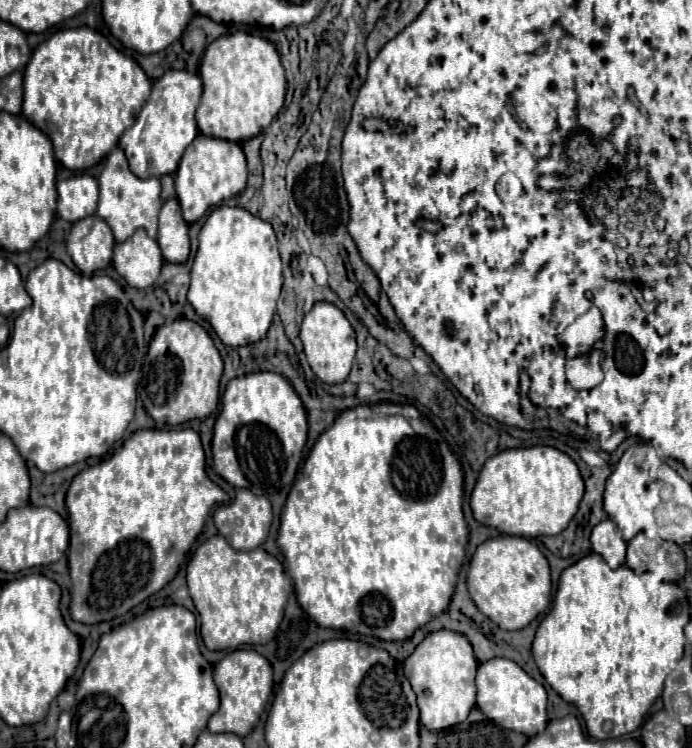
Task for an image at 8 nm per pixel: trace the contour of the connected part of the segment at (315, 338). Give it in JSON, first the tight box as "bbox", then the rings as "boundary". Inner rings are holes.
{"bbox":[301,302,355,384],"boundary":[[[317,302],[311,312],[303,318],[301,324],[301,340],[305,346],[305,356],[315,372],[315,376],[325,384],[341,384],[347,380],[353,360],[355,360],[355,332],[347,322],[345,314],[327,302]]]}

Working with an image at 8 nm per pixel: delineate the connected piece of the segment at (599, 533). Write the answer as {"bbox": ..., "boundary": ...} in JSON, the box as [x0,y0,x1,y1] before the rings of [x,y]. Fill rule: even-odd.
{"bbox":[589,520,627,568],"boundary":[[[603,520],[601,524],[597,524],[589,540],[591,540],[591,550],[599,554],[609,564],[609,568],[619,568],[625,562],[627,544],[621,538],[621,530],[615,522]]]}

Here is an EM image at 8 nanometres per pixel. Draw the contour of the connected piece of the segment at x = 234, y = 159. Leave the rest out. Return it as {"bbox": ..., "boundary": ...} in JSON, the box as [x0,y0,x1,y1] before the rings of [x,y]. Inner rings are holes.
{"bbox":[175,134,247,224],"boundary":[[[199,134],[185,150],[179,170],[175,172],[175,190],[187,224],[197,222],[209,208],[237,196],[247,184],[247,162],[237,142],[207,138]]]}

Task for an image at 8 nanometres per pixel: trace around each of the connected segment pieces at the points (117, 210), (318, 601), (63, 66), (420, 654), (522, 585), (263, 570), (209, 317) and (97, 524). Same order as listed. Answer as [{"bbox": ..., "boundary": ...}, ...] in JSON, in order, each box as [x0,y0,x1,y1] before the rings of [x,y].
[{"bbox":[97,148,163,242],"boundary":[[[115,148],[105,158],[105,168],[99,176],[99,206],[97,206],[97,216],[101,216],[111,226],[115,242],[127,240],[137,228],[143,228],[147,236],[155,236],[157,216],[159,216],[161,206],[163,206],[163,200],[161,200],[159,180],[157,178],[147,178],[147,180],[137,178],[129,170],[121,148]]]},{"bbox":[277,404,467,642],"boundary":[[[371,404],[371,406],[357,406],[351,410],[345,410],[339,414],[339,418],[333,422],[331,428],[327,428],[311,448],[301,474],[293,482],[293,488],[287,496],[283,514],[281,514],[281,526],[277,534],[277,546],[285,558],[287,574],[295,582],[295,594],[297,602],[303,608],[303,612],[321,628],[335,628],[345,630],[353,634],[373,636],[387,642],[403,642],[413,636],[413,632],[421,626],[425,626],[431,618],[447,610],[455,584],[457,574],[466,558],[467,548],[467,524],[463,518],[463,474],[457,458],[449,450],[447,442],[443,442],[441,434],[435,432],[435,428],[421,418],[415,406],[399,406],[399,404]]]},{"bbox":[21,26,151,170],"boundary":[[[85,26],[59,30],[35,48],[25,68],[21,114],[51,138],[55,158],[67,170],[87,170],[117,146],[121,132],[135,124],[149,92],[151,80],[141,66],[115,50],[103,34]]]},{"bbox":[403,630,477,732],"boundary":[[[451,630],[431,632],[405,660],[403,672],[413,692],[417,694],[421,724],[429,732],[441,732],[449,730],[455,724],[461,724],[475,708],[477,658],[473,654],[469,640],[463,634]]]},{"bbox":[467,536,551,630],"boundary":[[[499,536],[477,546],[469,570],[467,590],[475,606],[501,630],[521,630],[529,626],[551,600],[551,576],[547,558],[535,542],[519,536]]]},{"bbox":[187,536,293,650],"boundary":[[[213,536],[201,544],[187,566],[187,586],[191,600],[201,616],[201,638],[209,650],[237,650],[243,644],[265,644],[269,642],[285,614],[287,598],[293,590],[291,578],[285,574],[283,564],[267,554],[263,548],[251,552],[233,550],[223,536]]]},{"bbox":[187,206,283,346],"boundary":[[[221,206],[213,210],[199,232],[199,248],[191,268],[191,288],[187,300],[195,308],[195,312],[213,326],[219,340],[227,346],[245,346],[261,340],[271,326],[275,304],[281,294],[281,284],[283,276],[281,276],[279,244],[271,224],[261,220],[259,216],[249,214],[239,206],[235,208]]]},{"bbox":[65,428,229,624],"boundary":[[[181,428],[181,430],[137,430],[125,440],[125,444],[111,455],[111,458],[106,458],[99,464],[79,472],[71,480],[71,486],[69,486],[67,496],[65,496],[67,514],[69,514],[69,532],[71,532],[69,554],[67,554],[67,558],[69,558],[69,576],[71,576],[71,604],[69,604],[71,618],[75,622],[81,622],[81,624],[107,622],[107,620],[113,620],[117,616],[127,614],[133,606],[141,604],[151,594],[159,592],[163,586],[167,586],[175,578],[180,566],[186,562],[193,544],[201,534],[203,526],[205,526],[205,518],[209,516],[211,508],[217,506],[217,504],[227,504],[227,502],[229,502],[229,496],[217,484],[213,484],[205,474],[205,452],[203,452],[199,434],[195,430],[191,430],[191,428]]]}]

